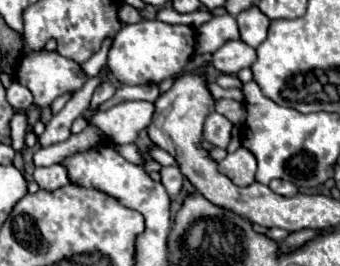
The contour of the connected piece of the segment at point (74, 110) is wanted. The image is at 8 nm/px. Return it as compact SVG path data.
M98 74L96 78L92 80L86 80L86 84L72 96L72 100L46 124L46 130L42 136L38 136L38 142L42 148L46 146L52 146L52 144L58 144L58 142L64 142L68 136L70 136L70 124L82 116L82 112L90 106L90 98L92 98L92 92L94 88L102 82L102 74Z

